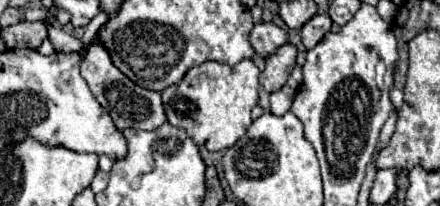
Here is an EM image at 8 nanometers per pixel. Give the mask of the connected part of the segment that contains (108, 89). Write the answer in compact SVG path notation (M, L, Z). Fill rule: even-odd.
M98 44L88 46L88 50L84 54L84 60L82 60L82 76L88 82L92 94L96 96L96 100L110 112L114 124L120 130L126 130L126 128L132 128L132 126L142 128L142 130L154 130L154 128L158 128L158 126L162 126L166 122L160 92L152 92L152 90L136 86L130 78L126 78L110 62L108 52L102 46L98 46ZM132 114L134 114L134 120L132 120Z

